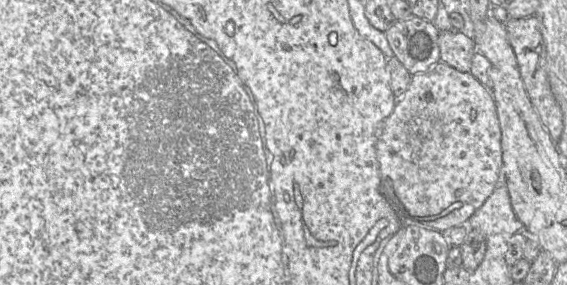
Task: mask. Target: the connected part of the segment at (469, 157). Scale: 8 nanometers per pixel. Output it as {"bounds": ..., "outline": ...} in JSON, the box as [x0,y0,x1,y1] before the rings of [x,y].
{"bounds":[375,61,503,232],"outline":[[[439,61],[426,71],[413,74],[407,90],[396,98],[393,111],[378,130],[375,144],[386,196],[404,226],[420,225],[447,232],[465,225],[503,178],[501,129],[490,89],[470,72],[460,72]]]}

